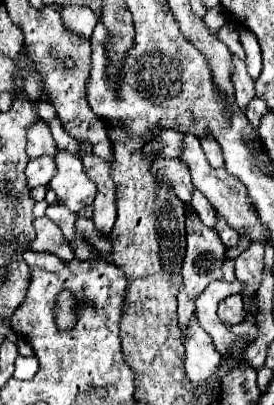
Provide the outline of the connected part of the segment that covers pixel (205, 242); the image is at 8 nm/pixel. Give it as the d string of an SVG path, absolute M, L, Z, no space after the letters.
M186 204L186 256L182 264L182 290L178 292L178 320L180 328L184 330L188 320L194 314L194 298L202 294L202 290L214 282L222 280L222 264L224 264L224 246L218 234L214 234L212 228L204 226L198 218L198 214Z

